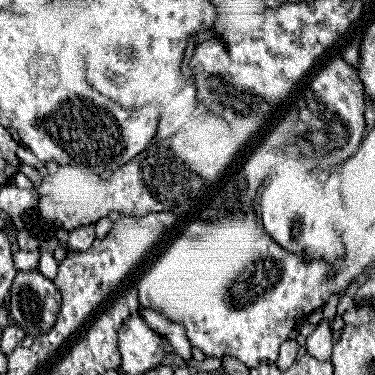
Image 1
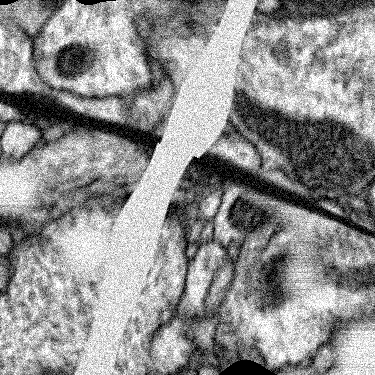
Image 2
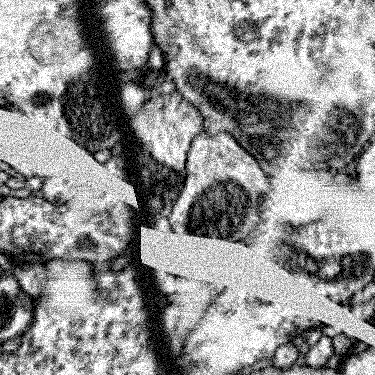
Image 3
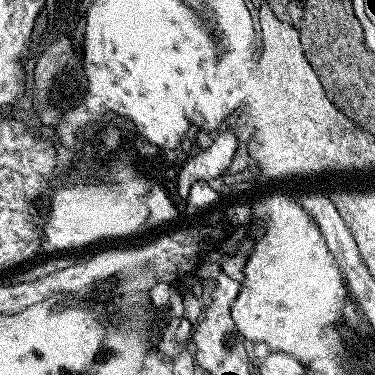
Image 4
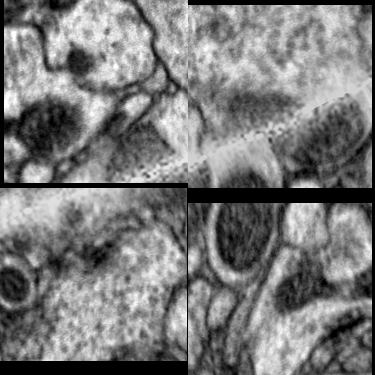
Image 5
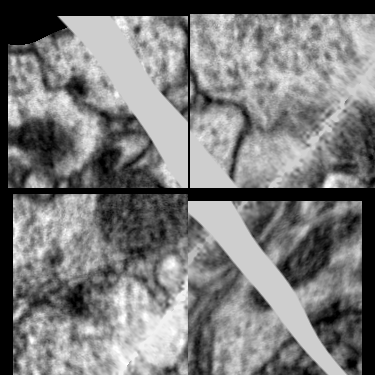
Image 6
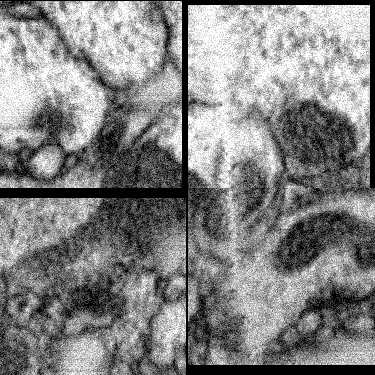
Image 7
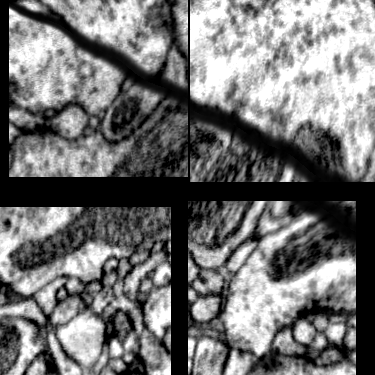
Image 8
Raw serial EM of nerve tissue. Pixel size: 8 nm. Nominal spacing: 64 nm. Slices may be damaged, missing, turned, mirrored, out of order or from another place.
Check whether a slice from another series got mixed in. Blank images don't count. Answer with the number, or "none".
4

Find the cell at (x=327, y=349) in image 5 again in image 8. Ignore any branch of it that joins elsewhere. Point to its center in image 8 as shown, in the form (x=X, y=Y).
(x=304, y=332)

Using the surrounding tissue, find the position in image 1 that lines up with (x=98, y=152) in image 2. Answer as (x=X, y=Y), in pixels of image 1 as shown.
(x=116, y=192)

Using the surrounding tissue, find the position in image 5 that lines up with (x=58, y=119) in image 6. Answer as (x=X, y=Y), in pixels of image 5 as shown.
(x=59, y=101)

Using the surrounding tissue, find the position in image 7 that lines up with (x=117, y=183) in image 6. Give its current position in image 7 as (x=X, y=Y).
(x=126, y=157)

